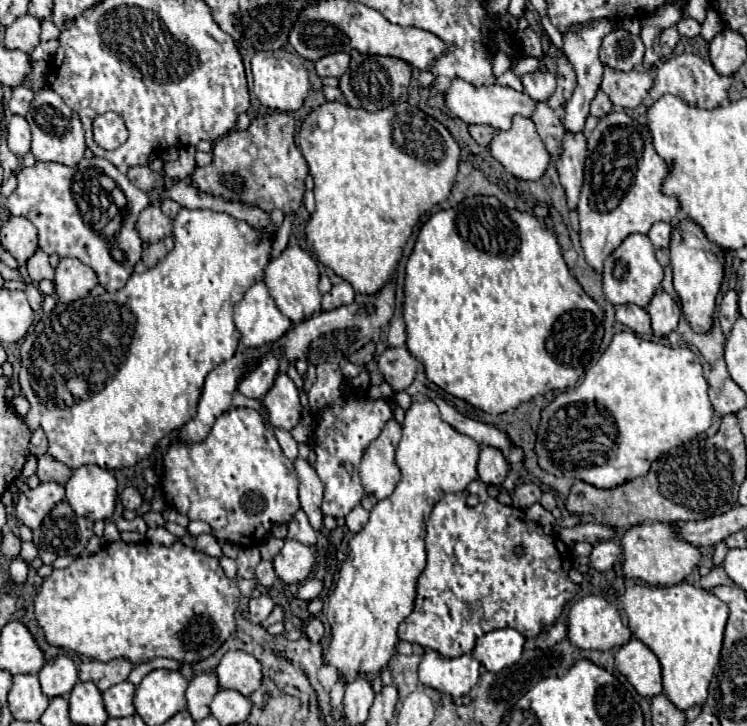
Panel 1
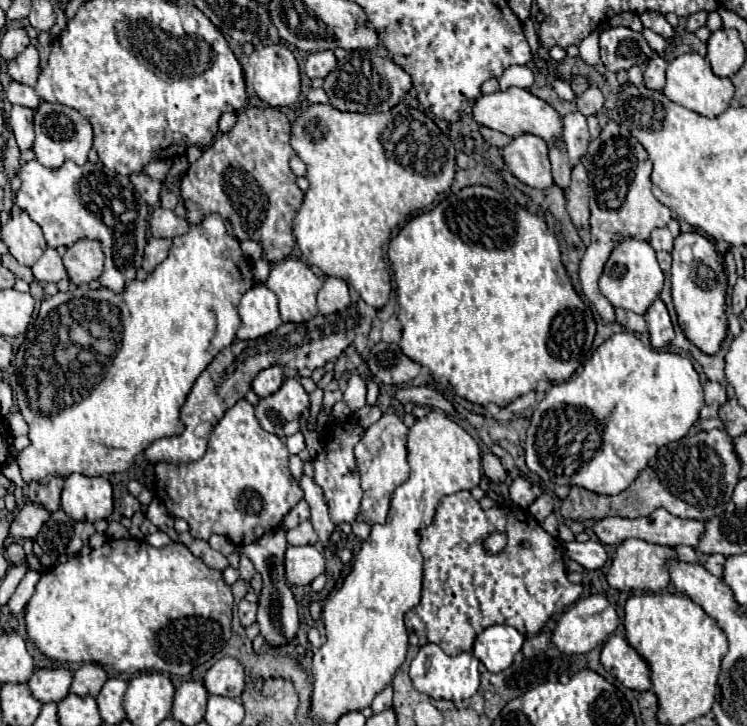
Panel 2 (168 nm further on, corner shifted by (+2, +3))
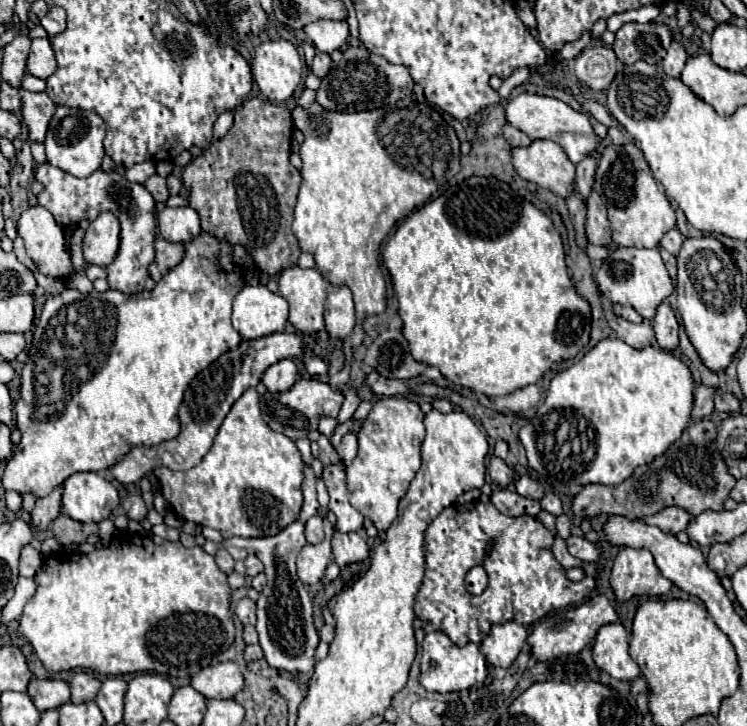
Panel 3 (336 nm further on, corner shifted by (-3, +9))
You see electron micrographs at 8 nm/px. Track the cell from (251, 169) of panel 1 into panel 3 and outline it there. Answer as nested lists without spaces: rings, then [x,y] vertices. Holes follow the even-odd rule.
[[[251,98],[233,110],[235,122],[227,136],[213,140],[201,156],[191,160],[183,170],[183,186],[187,190],[189,206],[197,210],[203,232],[223,238],[229,244],[241,244],[255,260],[257,268],[269,276],[277,276],[281,270],[297,266],[299,244],[291,232],[293,208],[301,184],[301,174],[289,162],[293,118],[291,112],[281,104],[271,104],[261,98]]]

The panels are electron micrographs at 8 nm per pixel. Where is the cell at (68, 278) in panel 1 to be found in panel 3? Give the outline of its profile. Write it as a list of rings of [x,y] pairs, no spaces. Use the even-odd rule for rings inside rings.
[[[109,210],[95,218],[85,234],[83,256],[89,264],[109,266],[119,250],[119,218]]]

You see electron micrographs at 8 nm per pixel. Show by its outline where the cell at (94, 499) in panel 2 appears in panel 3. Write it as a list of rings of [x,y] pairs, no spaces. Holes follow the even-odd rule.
[[[79,472],[63,484],[63,512],[77,522],[101,522],[119,506],[117,490],[97,472]]]

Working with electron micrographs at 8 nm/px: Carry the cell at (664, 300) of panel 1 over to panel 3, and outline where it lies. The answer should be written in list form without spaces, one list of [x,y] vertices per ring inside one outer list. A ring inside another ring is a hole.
[[[663,302],[659,308],[657,308],[657,314],[651,322],[653,330],[655,330],[655,338],[657,338],[657,344],[663,348],[663,350],[669,350],[673,352],[677,346],[679,346],[679,336],[677,336],[677,318],[671,310],[671,306],[667,302]]]

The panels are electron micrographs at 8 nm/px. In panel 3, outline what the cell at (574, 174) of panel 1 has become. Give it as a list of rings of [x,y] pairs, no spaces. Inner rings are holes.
[[[593,190],[587,200],[587,238],[595,246],[607,246],[611,250],[617,248],[617,244],[611,240],[609,220],[607,220],[607,208],[605,202],[599,198],[599,194]]]

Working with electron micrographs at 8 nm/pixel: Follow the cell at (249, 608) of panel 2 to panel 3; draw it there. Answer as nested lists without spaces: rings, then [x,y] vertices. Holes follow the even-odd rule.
[[[249,598],[239,600],[239,604],[235,608],[235,614],[243,624],[255,624],[255,620],[257,620],[255,618],[255,602],[249,600]]]

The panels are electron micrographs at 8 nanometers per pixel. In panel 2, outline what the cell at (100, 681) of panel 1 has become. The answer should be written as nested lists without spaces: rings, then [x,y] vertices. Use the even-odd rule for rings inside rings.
[[[82,664],[72,680],[70,692],[78,694],[78,696],[98,696],[98,692],[102,690],[102,684],[106,684],[108,680],[108,672],[100,666],[100,664]]]

